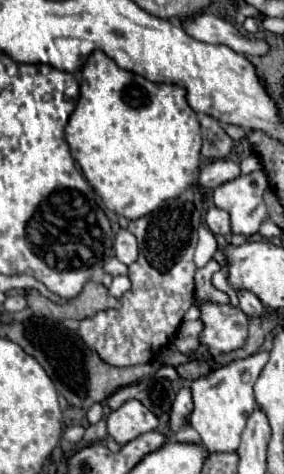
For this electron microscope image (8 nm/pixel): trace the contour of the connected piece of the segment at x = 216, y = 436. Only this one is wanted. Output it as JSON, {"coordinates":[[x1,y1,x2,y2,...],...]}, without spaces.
{"coordinates":[[258,351,248,359,234,361,226,367,212,371,206,377,192,381,194,411,190,417,190,425,200,433,202,443,210,453,234,453,238,449,246,421,250,413,256,409,252,387,260,371,264,369,266,361,268,361,268,351]]}

